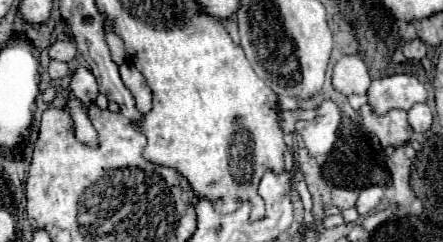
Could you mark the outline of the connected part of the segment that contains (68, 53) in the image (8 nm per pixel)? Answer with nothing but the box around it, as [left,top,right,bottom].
[49,39,77,61]

